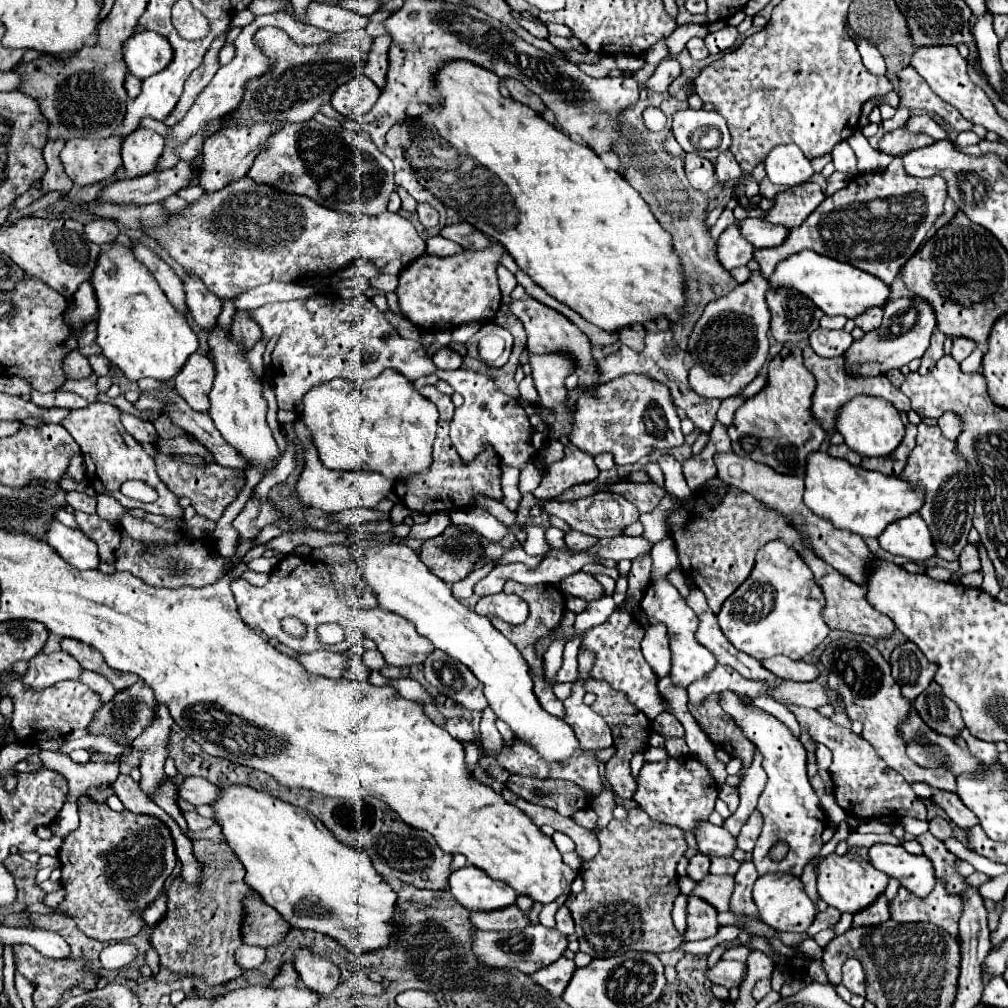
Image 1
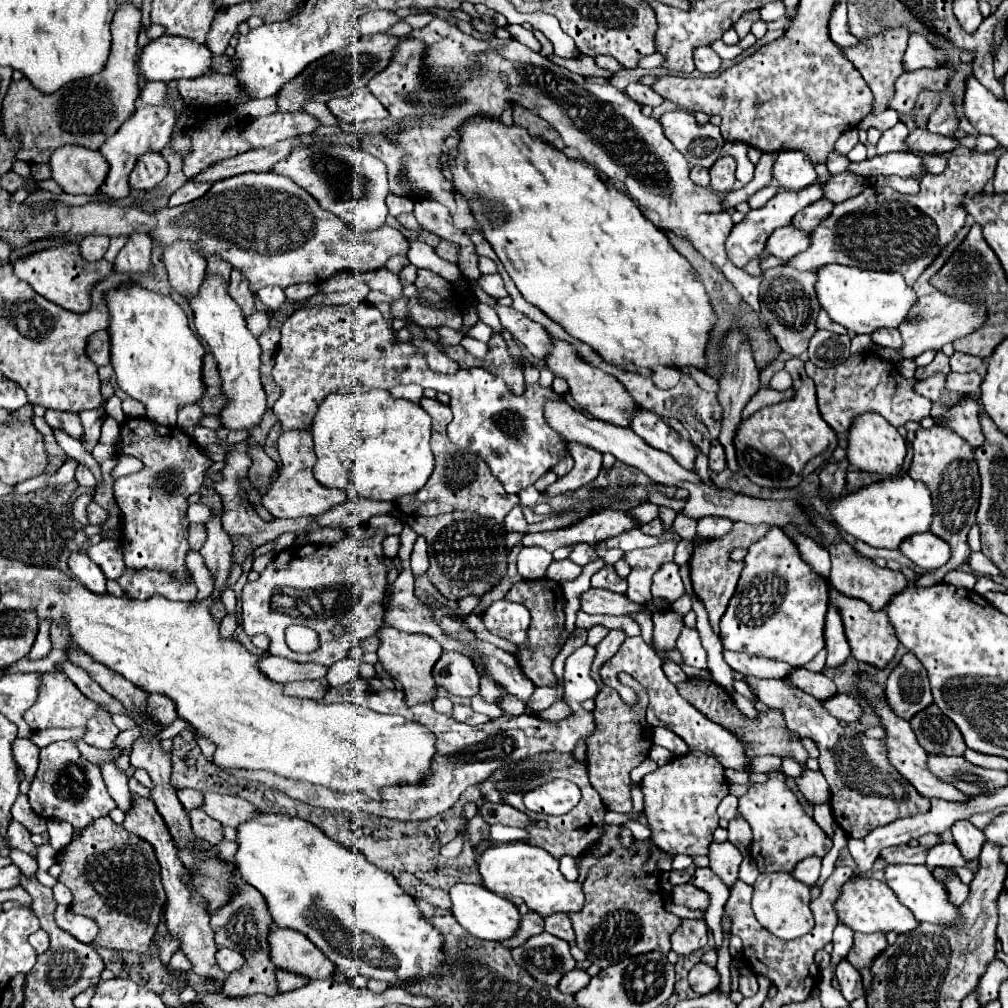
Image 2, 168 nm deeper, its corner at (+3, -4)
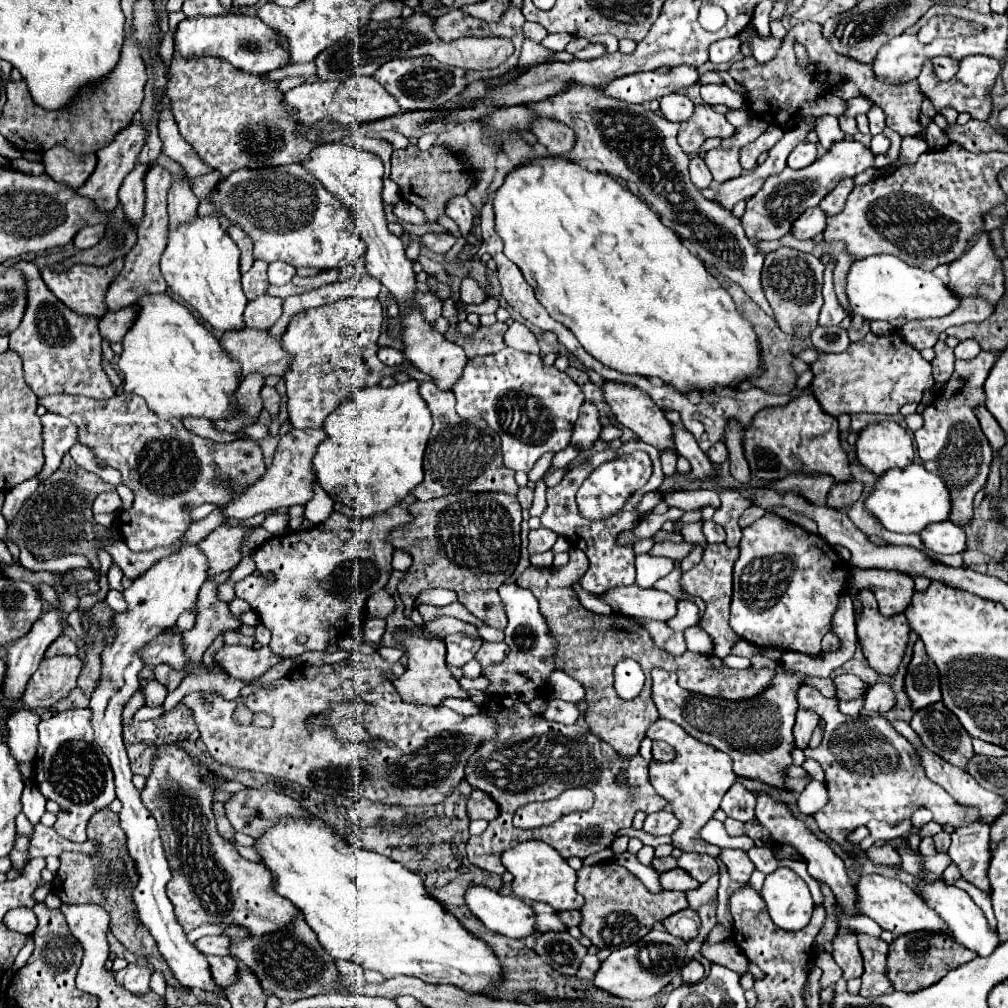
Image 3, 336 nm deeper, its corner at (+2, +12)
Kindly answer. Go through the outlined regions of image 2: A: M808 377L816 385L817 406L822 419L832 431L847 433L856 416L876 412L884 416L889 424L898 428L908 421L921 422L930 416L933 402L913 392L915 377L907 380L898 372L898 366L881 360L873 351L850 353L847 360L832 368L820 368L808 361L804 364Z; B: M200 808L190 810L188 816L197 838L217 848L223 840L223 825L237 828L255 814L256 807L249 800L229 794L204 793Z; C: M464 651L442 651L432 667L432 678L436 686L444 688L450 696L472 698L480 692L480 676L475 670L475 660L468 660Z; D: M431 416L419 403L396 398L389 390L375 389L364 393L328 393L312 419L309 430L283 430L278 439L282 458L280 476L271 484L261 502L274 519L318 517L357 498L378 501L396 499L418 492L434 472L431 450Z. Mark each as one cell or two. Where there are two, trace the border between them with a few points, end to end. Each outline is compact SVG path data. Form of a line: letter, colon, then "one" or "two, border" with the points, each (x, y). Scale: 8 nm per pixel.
A: one
B: two, border (200, 807), (206, 814), (223, 824)
C: one
D: two, border (309, 430), (316, 459), (313, 465), (315, 479), (323, 485), (345, 489), (350, 500)

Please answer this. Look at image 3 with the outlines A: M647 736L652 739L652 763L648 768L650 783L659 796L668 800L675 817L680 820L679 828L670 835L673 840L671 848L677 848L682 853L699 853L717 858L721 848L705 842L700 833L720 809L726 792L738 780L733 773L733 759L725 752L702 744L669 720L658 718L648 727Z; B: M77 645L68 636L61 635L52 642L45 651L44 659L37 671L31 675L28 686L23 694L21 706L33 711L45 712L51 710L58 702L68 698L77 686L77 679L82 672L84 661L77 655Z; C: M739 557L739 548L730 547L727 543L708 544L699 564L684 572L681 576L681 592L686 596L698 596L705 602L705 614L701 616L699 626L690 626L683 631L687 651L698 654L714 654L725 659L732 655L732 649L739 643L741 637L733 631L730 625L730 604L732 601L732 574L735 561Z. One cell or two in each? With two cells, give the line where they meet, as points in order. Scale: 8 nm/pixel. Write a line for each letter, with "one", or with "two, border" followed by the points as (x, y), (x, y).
A: two, border (652, 741), (664, 740), (675, 751), (675, 756), (667, 762), (652, 761)
B: two, border (76, 655), (59, 654), (52, 657), (44, 657)
C: two, border (699, 625), (712, 641), (711, 651), (713, 653)

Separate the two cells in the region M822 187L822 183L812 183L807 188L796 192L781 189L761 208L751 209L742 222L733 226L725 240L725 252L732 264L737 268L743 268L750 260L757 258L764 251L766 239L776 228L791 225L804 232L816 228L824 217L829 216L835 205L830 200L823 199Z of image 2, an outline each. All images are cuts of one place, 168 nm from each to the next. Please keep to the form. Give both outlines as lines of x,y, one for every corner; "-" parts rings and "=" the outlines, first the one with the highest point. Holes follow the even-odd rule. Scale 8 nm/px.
812,183
807,188
796,192
781,189
761,208
751,209
742,222
733,226
725,240
725,252
732,264
737,268
743,268
750,260
757,258
764,251
766,239
776,228
791,225
792,217
796,213
813,204
816,200
823,199
822,187
822,183
=
827,199
816,200
792,217
791,226
799,228
800,231
810,232
824,220
824,217
829,216
834,205

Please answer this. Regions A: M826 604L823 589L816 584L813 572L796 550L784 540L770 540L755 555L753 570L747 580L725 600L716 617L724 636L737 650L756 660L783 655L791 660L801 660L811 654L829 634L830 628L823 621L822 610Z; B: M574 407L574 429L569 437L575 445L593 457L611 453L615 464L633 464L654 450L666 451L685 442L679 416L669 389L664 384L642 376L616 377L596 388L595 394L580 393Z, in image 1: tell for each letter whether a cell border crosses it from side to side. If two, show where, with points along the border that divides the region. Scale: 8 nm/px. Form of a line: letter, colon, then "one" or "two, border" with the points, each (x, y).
A: one
B: one

